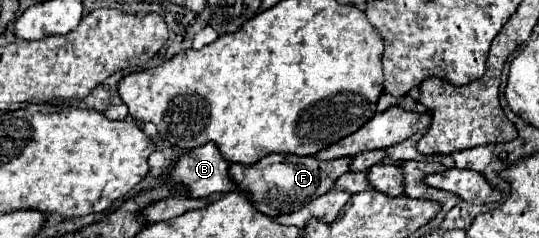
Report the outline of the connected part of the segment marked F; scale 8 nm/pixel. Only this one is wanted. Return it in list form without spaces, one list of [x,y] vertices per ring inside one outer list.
[[[268,154],[266,158],[258,160],[256,164],[250,164],[250,166],[230,164],[230,176],[242,190],[252,194],[252,202],[260,212],[276,218],[286,212],[296,212],[296,210],[300,210],[300,206],[306,206],[320,194],[326,194],[334,186],[336,178],[340,178],[342,174],[346,174],[350,170],[352,160],[354,160],[352,156],[348,156],[348,158],[344,156],[344,158],[326,162],[326,160],[318,160],[316,156]]]

